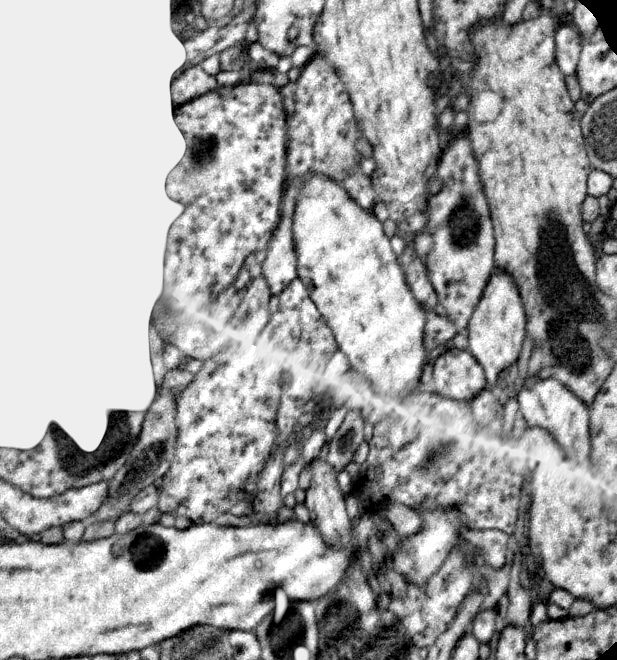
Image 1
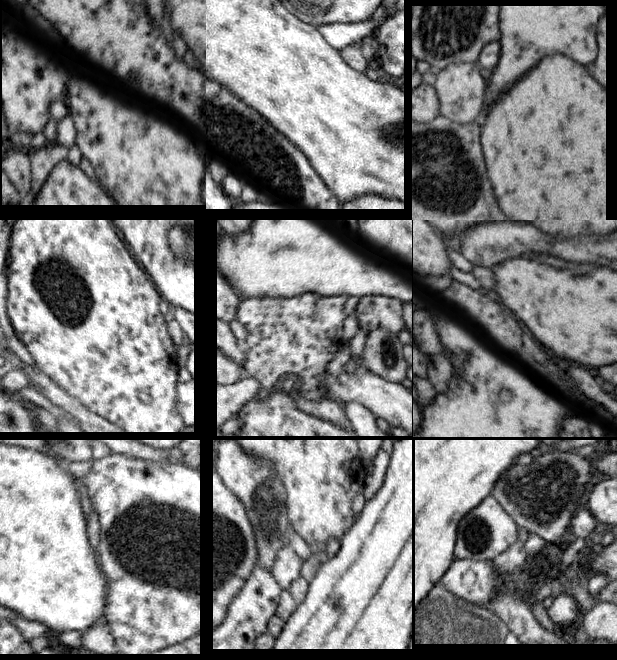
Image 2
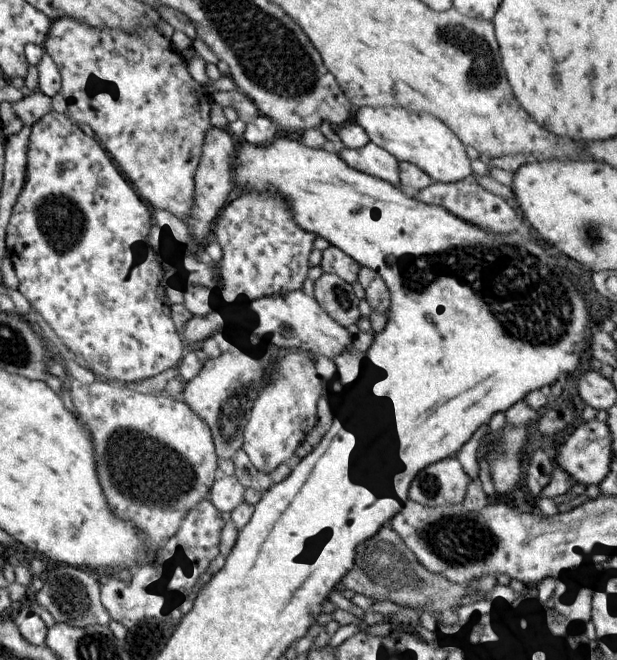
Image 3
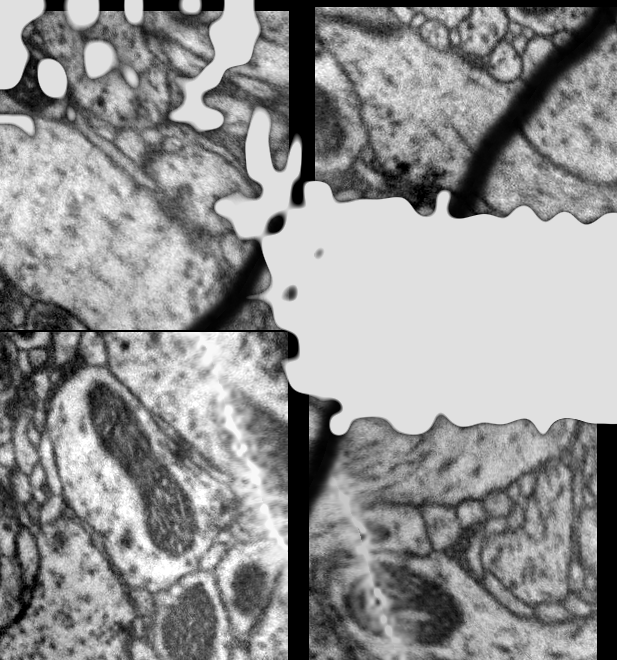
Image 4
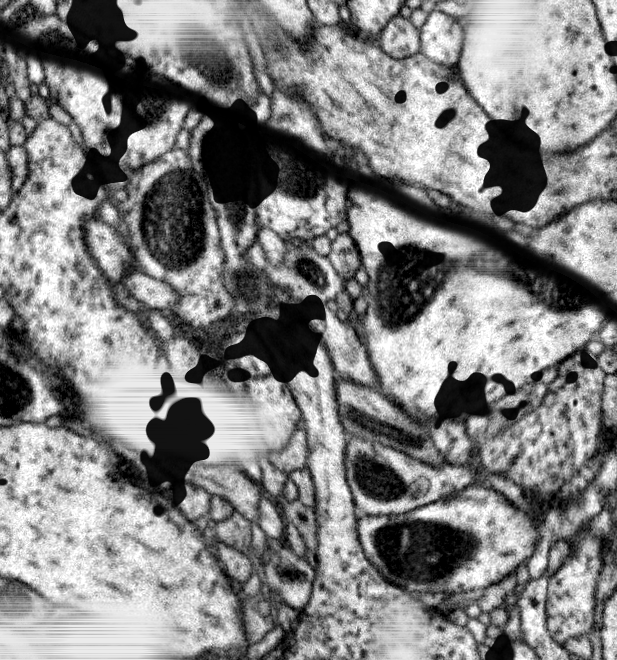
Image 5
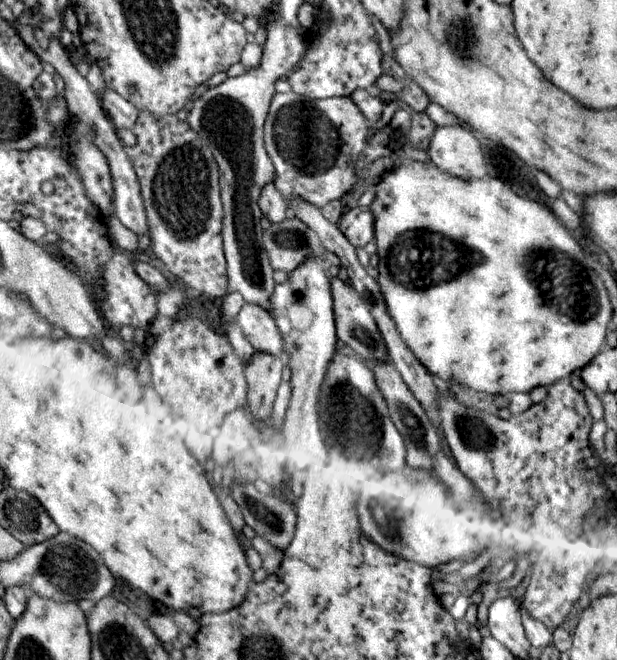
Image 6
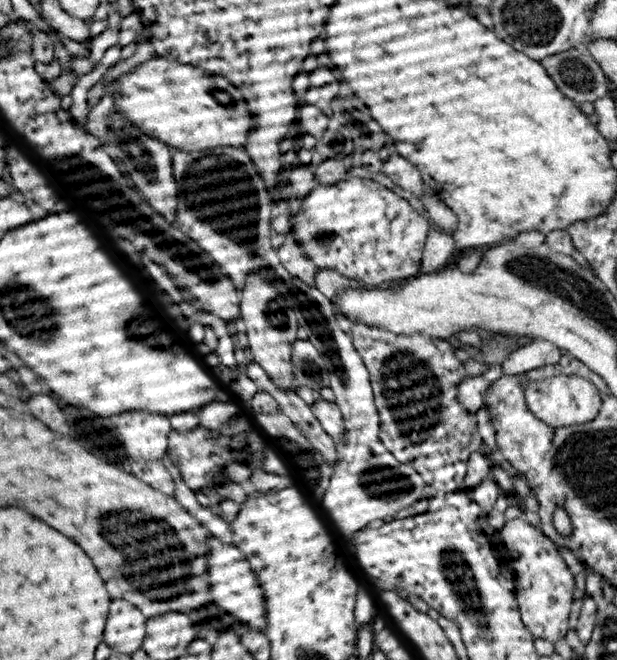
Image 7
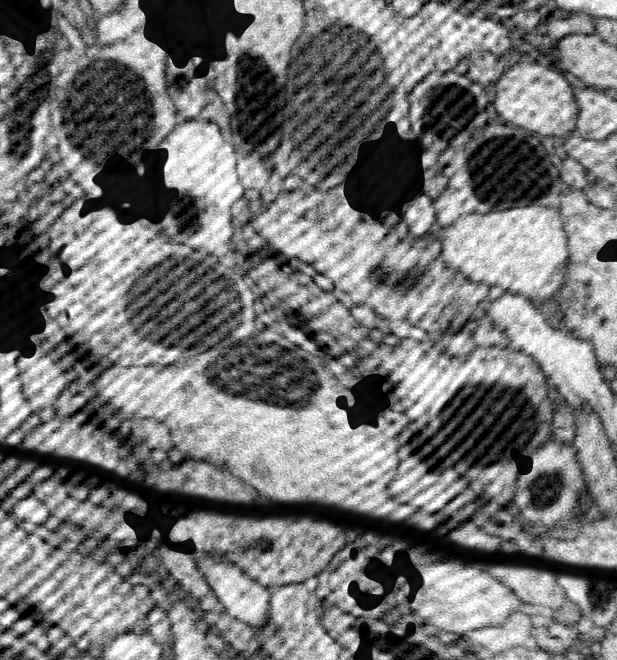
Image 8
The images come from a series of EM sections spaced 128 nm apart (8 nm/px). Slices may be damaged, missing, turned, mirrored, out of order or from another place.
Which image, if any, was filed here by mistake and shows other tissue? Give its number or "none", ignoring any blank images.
8

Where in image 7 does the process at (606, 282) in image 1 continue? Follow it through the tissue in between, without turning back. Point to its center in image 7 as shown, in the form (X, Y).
(168, 633)

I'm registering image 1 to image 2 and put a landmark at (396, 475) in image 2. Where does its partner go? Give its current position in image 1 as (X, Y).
(270, 519)

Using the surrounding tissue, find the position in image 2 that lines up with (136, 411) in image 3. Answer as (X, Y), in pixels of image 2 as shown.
(154, 482)

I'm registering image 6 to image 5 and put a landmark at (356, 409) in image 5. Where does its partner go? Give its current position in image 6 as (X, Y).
(347, 360)

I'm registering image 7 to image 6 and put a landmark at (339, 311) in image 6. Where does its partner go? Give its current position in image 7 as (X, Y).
(236, 294)

